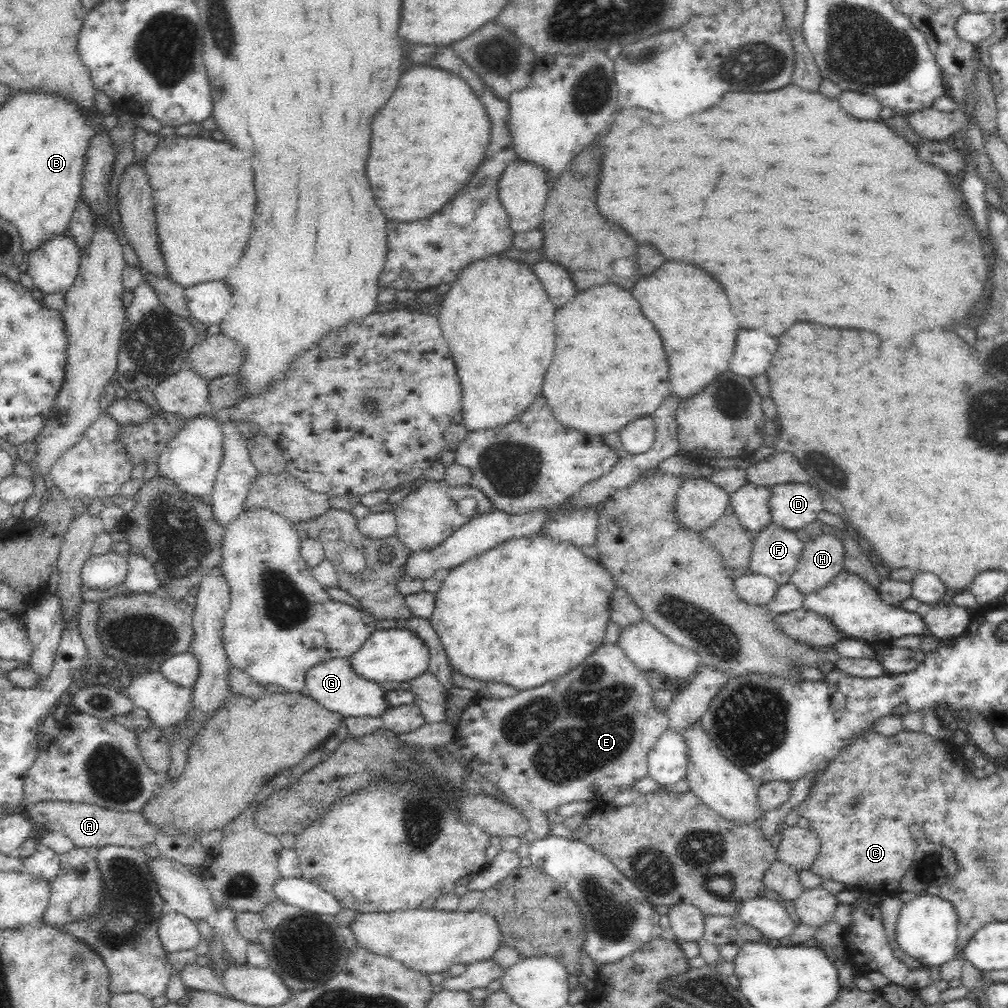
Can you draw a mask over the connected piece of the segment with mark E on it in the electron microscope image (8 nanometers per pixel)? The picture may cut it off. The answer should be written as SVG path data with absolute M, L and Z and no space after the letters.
M614 643L601 644L598 648L590 653L574 670L568 674L563 674L554 681L545 682L546 686L534 688L534 690L521 690L516 696L510 698L484 698L477 697L466 706L461 715L461 722L455 732L455 743L461 748L465 764L468 770L474 770L480 773L486 780L492 782L502 799L507 796L507 800L515 806L519 812L523 812L529 820L529 829L525 832L528 844L534 840L540 840L544 836L550 835L550 821L553 820L553 811L562 806L573 802L590 801L594 796L601 796L608 793L609 790L616 789L616 792L632 788L641 778L648 775L647 754L650 752L654 743L662 735L664 730L669 728L669 718L664 711L658 711L654 707L655 690L647 681L645 671L640 670L628 657L624 651Z

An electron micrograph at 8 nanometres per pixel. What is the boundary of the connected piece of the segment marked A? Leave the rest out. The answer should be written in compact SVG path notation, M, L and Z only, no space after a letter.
M40 801L36 804L24 804L23 813L33 824L43 824L44 828L64 834L72 840L73 845L83 849L98 849L101 846L125 846L130 848L144 848L154 844L156 827L148 822L148 819L140 811L122 812L105 809L98 805L60 802Z

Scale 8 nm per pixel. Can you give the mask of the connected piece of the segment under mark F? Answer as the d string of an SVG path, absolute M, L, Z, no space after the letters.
M771 523L753 538L748 570L784 586L791 582L804 545L794 531L783 530Z

